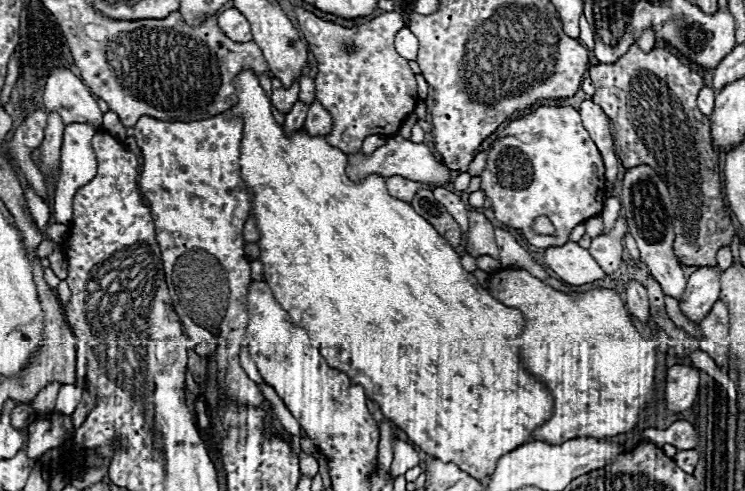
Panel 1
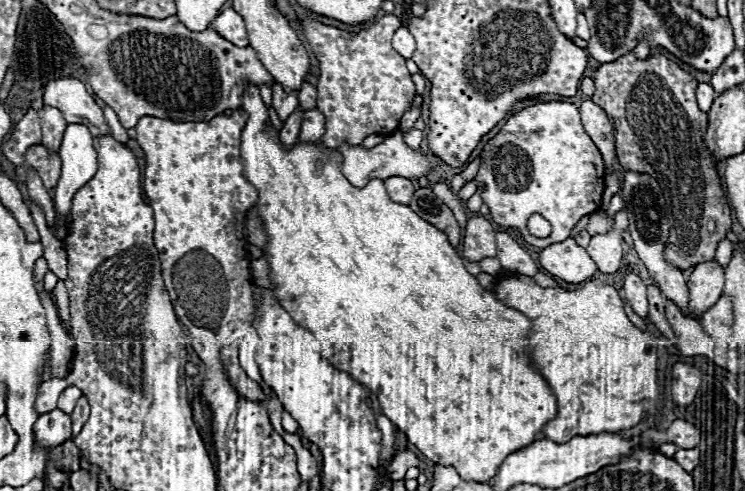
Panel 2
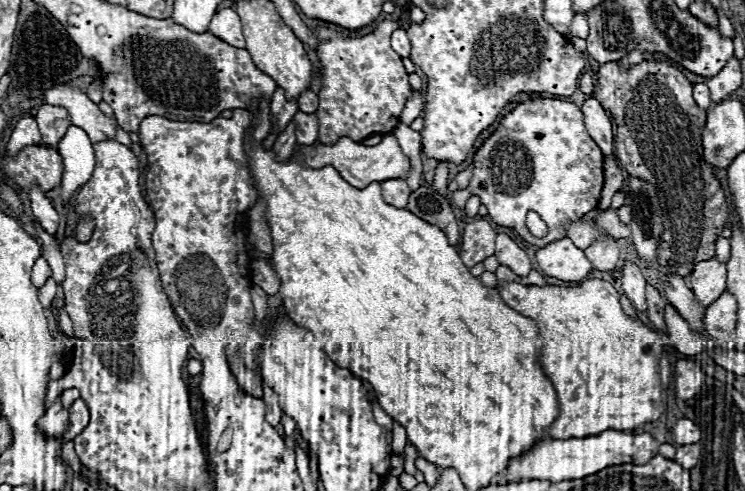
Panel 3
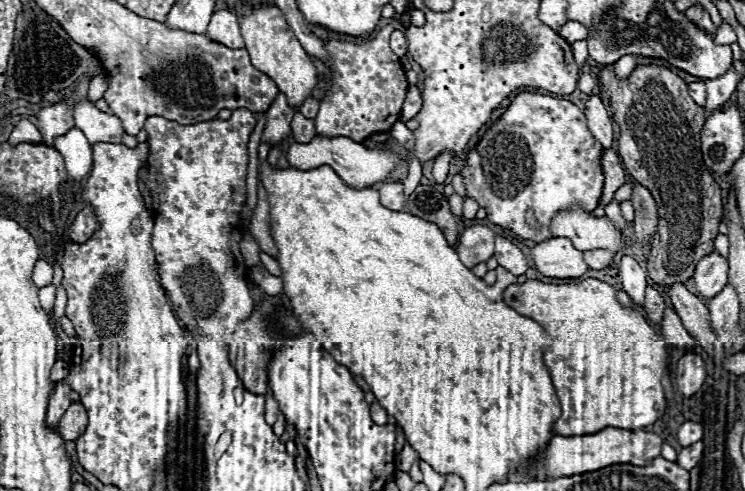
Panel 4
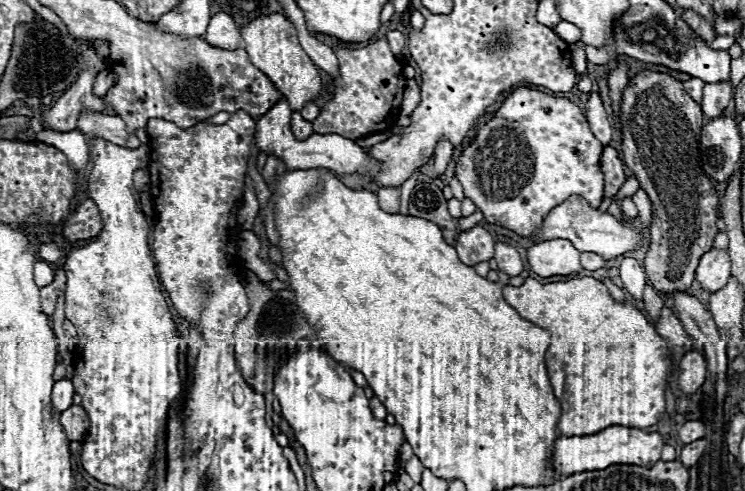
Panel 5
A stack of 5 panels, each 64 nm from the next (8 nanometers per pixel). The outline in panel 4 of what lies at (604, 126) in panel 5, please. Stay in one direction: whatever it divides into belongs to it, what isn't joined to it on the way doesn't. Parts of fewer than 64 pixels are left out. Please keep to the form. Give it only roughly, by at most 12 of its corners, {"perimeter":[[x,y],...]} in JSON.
{"perimeter":[[592,96],[584,114],[588,130],[608,150],[612,146],[612,122],[600,100]]}

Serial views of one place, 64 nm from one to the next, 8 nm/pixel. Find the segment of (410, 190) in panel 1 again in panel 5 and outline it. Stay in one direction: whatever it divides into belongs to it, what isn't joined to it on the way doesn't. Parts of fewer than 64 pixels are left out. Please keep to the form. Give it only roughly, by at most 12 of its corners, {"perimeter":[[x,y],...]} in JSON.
{"perimeter":[[380,188],[380,208],[396,214],[400,206],[400,188]]}

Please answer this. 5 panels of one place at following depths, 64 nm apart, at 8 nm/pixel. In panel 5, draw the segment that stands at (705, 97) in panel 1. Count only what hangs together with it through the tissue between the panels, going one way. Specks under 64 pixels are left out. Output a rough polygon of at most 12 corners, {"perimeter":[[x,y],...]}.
{"perimeter":[[698,78],[684,82],[684,90],[694,102],[702,100],[704,82]]}

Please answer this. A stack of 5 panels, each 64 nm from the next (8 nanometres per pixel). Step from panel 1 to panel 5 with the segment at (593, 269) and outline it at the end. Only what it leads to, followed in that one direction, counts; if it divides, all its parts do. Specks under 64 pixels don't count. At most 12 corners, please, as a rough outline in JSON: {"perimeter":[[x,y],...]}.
{"perimeter":[[568,240],[528,248],[530,270],[542,278],[580,272]]}

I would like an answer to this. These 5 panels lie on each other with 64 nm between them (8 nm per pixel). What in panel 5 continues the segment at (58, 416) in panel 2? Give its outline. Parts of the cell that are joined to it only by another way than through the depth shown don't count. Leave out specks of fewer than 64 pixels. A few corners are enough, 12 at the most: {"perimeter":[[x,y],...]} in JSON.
{"perimeter":[[58,380],[52,390],[52,406],[62,412],[72,406],[74,386]]}

